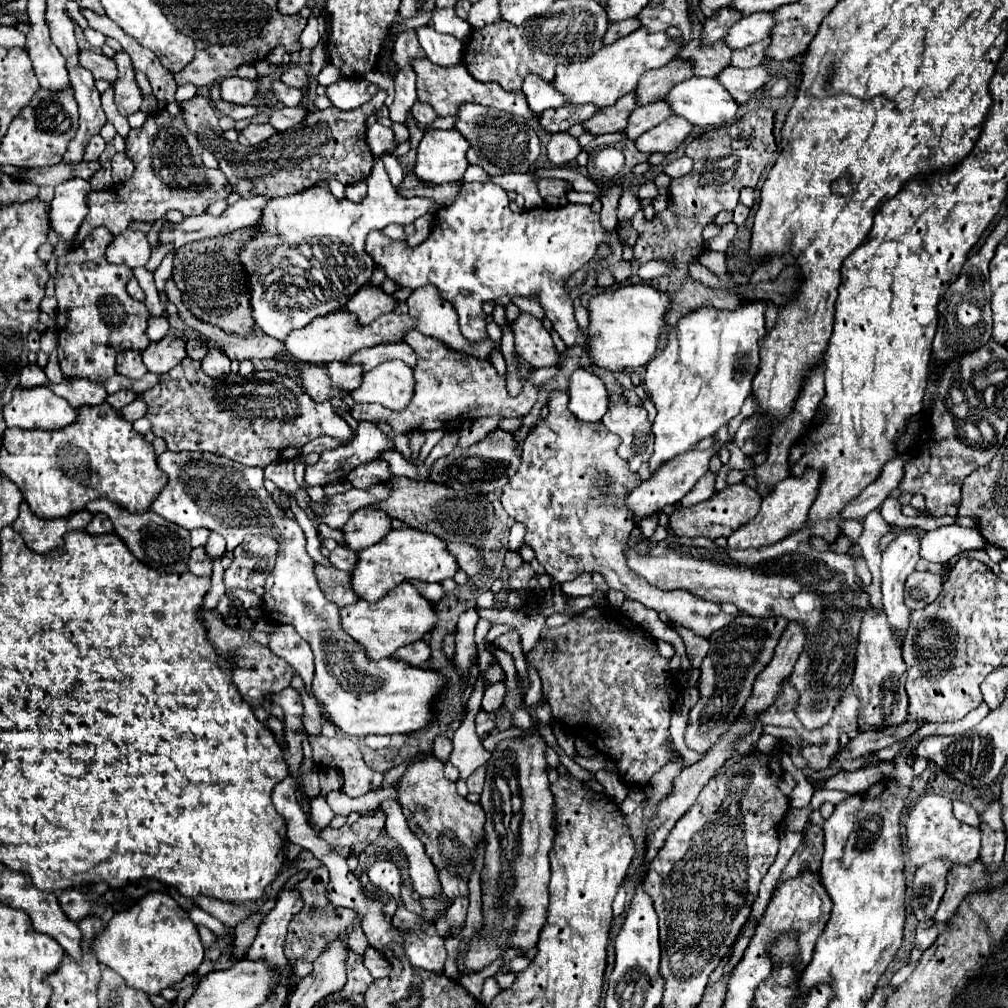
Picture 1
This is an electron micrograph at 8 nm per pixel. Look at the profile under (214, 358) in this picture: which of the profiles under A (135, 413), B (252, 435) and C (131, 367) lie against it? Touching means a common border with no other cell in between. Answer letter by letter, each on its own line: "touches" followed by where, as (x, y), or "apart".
A: apart
B: touches (204, 370)
C: apart

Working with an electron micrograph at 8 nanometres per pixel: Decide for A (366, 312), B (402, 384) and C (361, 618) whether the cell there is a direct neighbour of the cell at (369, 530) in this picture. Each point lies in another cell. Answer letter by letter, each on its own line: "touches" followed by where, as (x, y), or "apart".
A: apart
B: apart
C: apart

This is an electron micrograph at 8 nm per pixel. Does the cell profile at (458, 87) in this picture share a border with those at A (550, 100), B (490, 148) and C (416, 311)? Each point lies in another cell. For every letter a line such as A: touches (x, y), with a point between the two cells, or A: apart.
A: touches (526, 102)
B: touches (491, 108)
C: apart

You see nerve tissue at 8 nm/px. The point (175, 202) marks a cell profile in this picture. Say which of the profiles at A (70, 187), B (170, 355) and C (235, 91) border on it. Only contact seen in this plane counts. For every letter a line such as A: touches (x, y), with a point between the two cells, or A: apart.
A: touches (80, 224)
B: apart
C: apart

